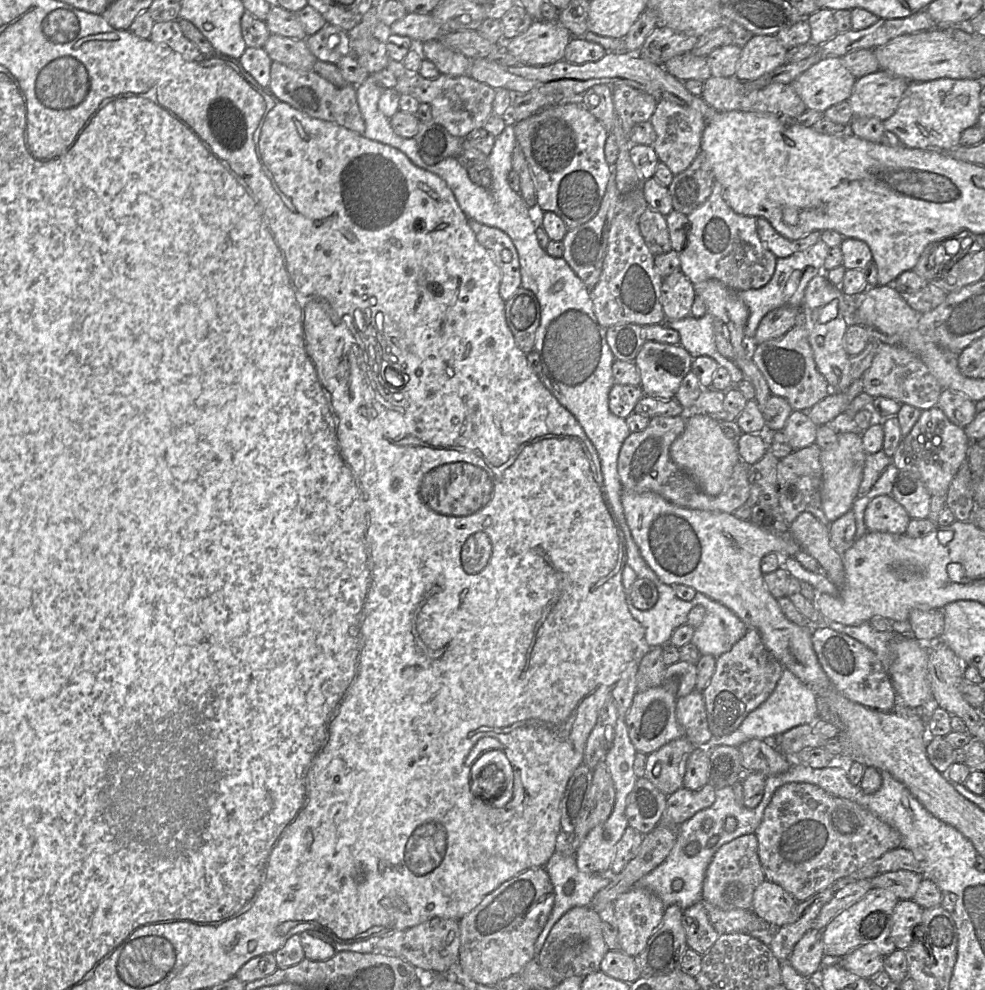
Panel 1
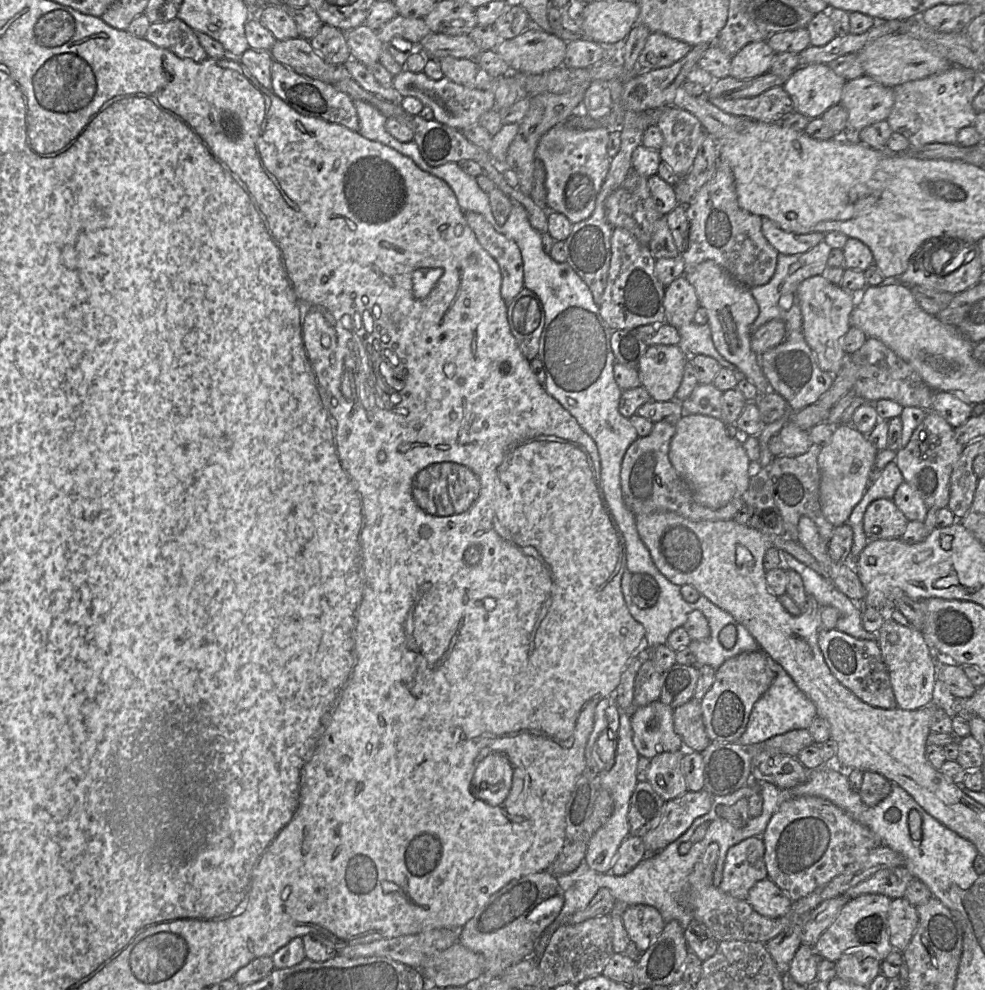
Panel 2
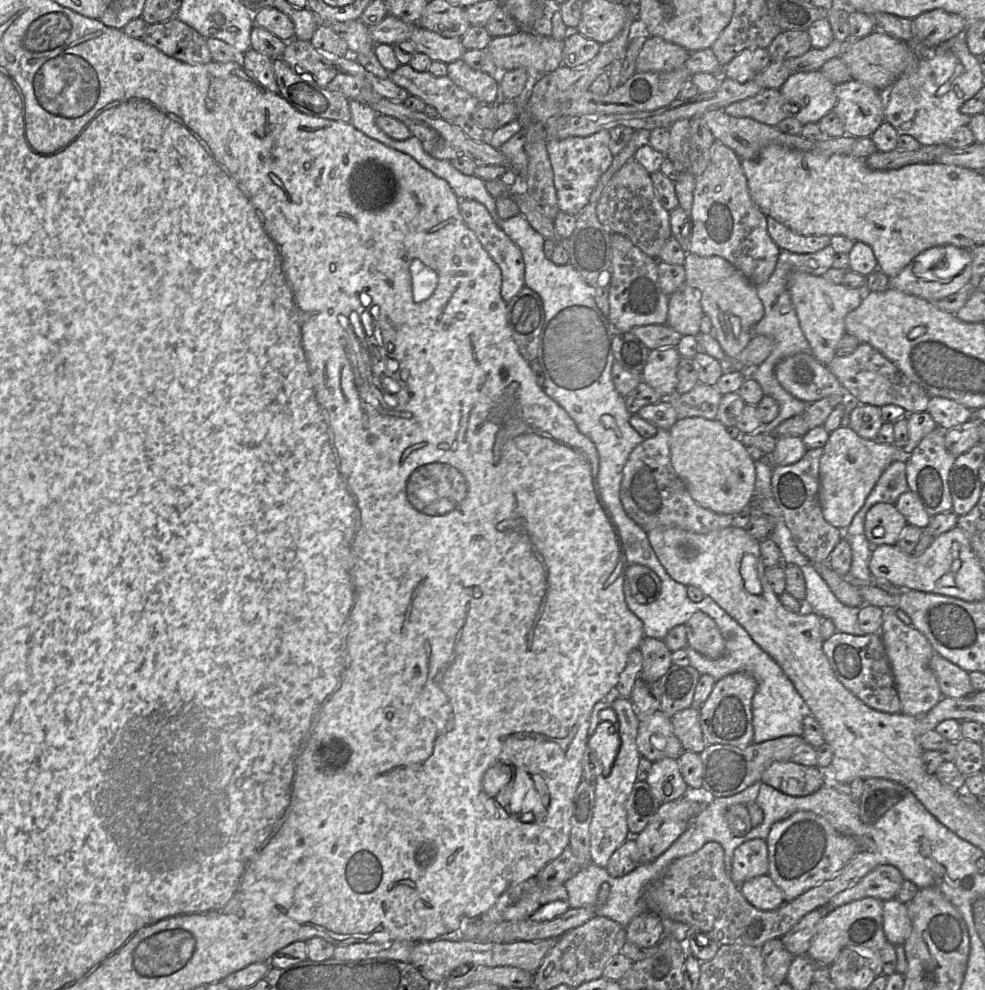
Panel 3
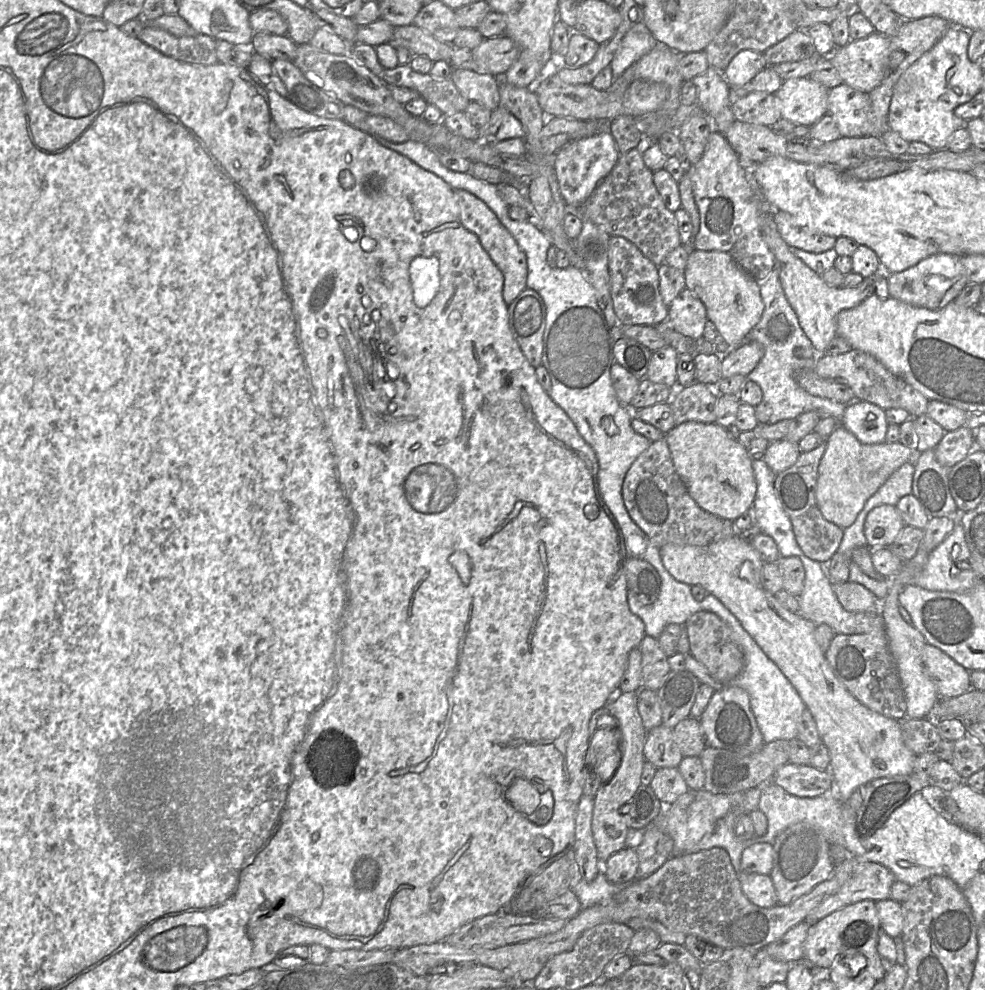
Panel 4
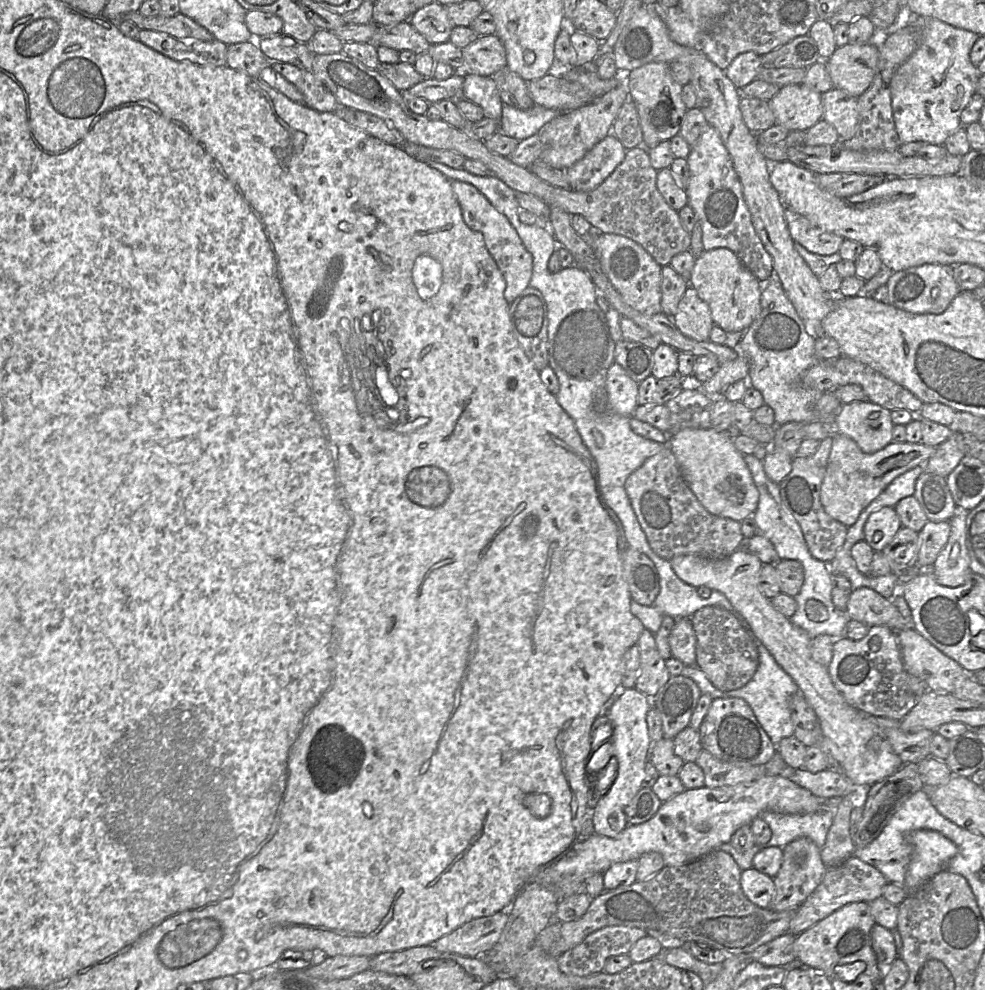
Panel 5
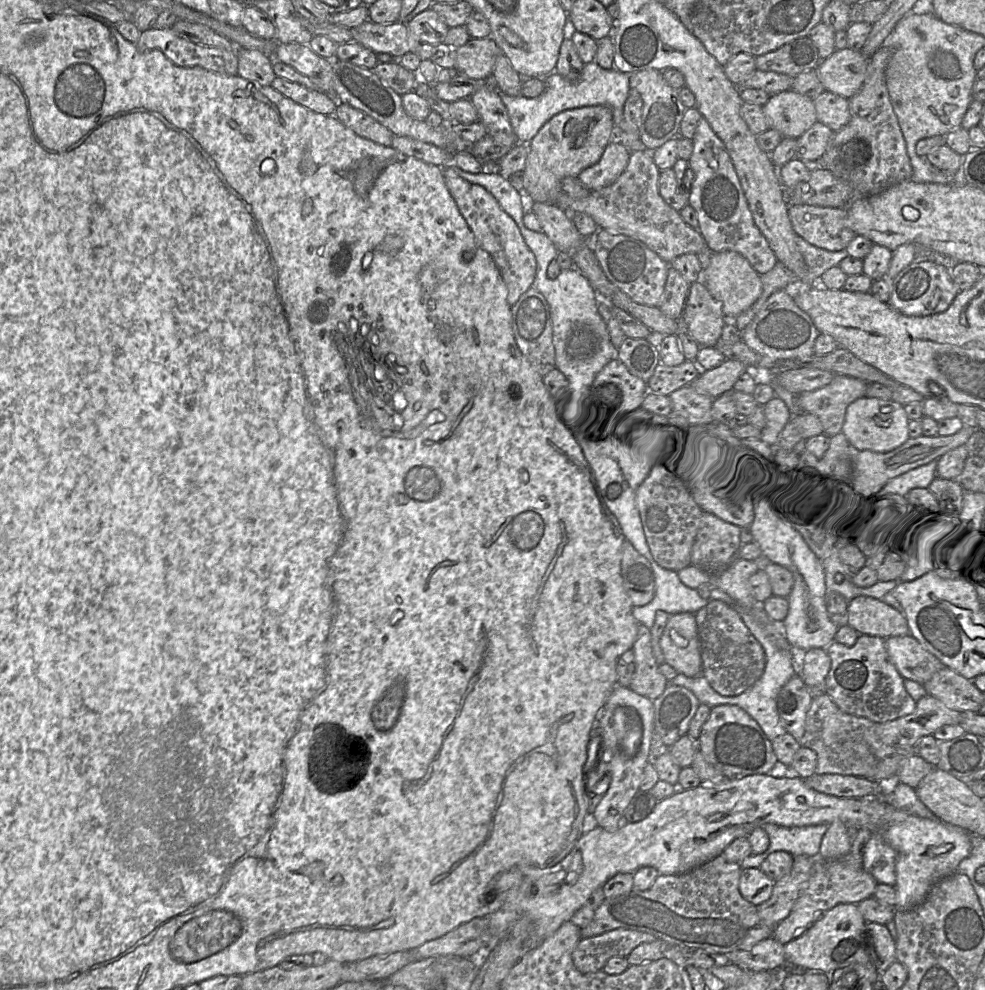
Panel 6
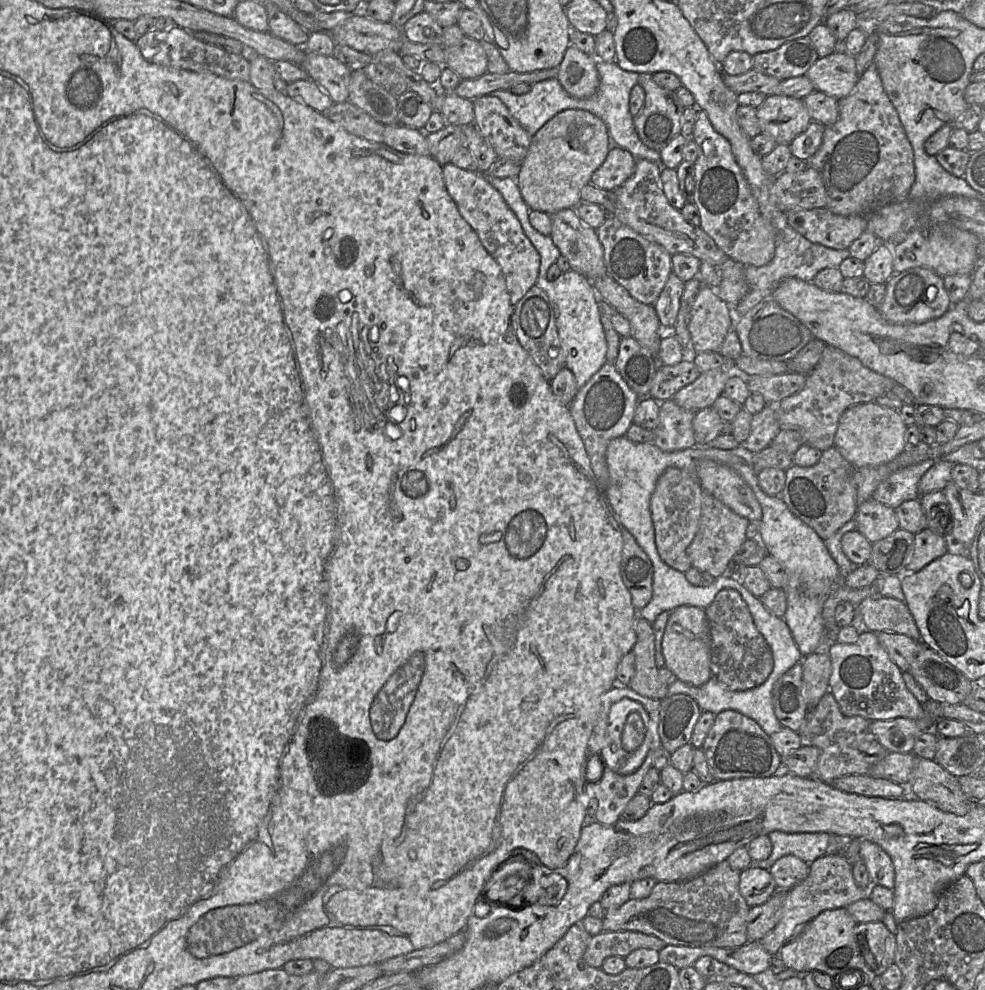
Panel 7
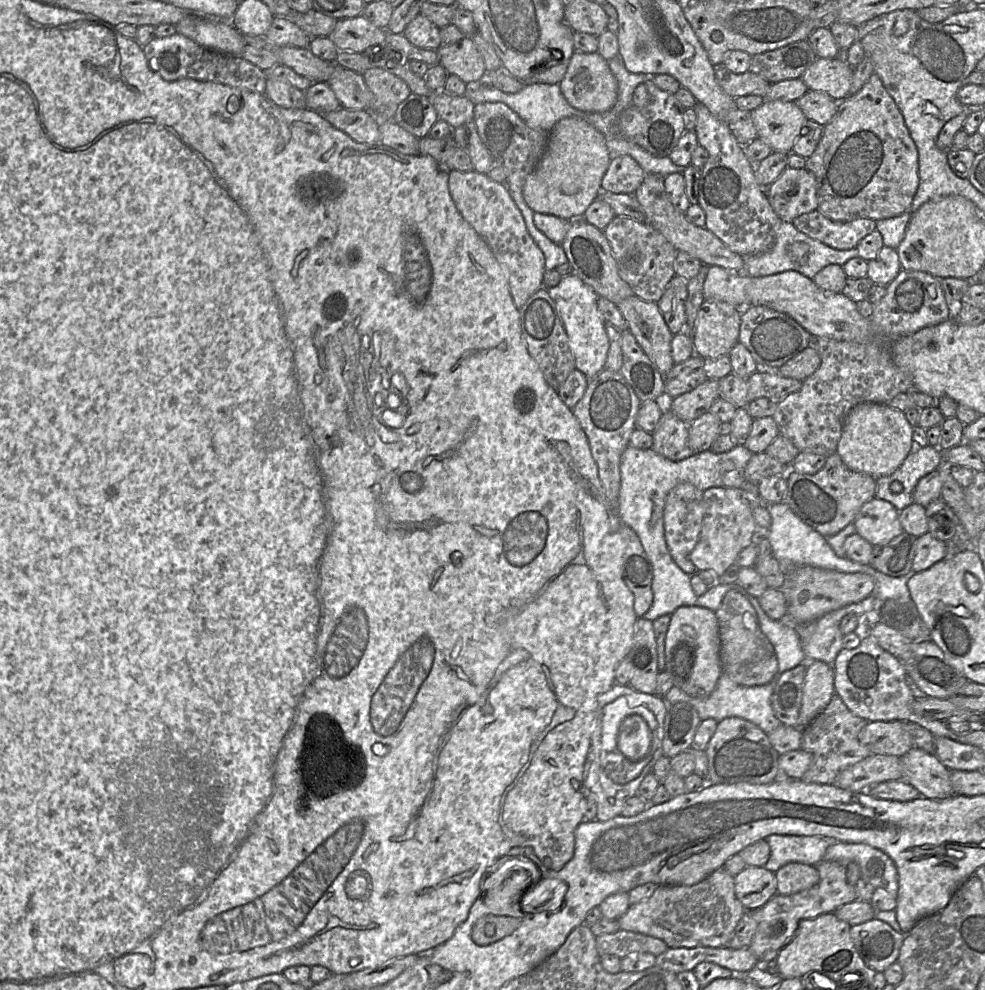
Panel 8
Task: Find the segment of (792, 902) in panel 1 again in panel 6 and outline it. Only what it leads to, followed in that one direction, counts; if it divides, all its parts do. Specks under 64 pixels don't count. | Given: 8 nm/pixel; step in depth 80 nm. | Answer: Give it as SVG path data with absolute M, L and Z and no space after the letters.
M743 868L739 891L745 900L758 906L770 898L774 883L760 868Z

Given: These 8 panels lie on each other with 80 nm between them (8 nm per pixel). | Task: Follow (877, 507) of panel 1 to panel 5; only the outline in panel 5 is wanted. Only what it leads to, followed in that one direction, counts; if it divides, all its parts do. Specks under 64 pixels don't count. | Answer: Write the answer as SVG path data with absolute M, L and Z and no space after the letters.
M894 507L872 512L864 525L864 539L874 551L881 551L902 527Z

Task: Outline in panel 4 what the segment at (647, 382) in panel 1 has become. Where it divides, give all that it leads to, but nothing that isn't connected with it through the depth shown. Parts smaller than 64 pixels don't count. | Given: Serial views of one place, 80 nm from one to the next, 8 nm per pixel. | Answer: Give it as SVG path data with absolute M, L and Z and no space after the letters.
M667 345L652 352L646 378L676 390L678 388L676 367L677 352Z

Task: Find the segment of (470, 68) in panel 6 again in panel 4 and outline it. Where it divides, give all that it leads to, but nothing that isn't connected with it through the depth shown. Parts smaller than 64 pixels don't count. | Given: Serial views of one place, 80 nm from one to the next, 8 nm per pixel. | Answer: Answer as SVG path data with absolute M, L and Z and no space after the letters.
M507 35L484 38L479 46L471 50L480 68L479 74L491 74L500 78L518 59L520 50Z

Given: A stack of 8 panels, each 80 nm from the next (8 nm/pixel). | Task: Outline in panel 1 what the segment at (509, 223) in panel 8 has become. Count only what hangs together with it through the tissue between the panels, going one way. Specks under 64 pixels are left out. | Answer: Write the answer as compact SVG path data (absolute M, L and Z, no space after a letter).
M469 219L477 241L491 254L500 268L500 296L506 302L521 286L519 255L510 237L503 231Z

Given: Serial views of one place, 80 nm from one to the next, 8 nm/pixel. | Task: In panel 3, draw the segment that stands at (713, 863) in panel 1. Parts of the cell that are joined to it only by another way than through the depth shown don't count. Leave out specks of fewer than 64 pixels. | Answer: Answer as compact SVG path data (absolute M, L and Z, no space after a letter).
M766 840L746 841L734 850L730 877L741 885L752 878L766 875L769 871L768 847Z

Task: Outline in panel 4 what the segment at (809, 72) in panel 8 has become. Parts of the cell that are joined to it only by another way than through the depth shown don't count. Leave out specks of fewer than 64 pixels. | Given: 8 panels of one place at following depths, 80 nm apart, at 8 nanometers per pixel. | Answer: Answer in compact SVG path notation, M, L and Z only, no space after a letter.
M874 32L864 39L850 40L846 45L836 47L830 56L830 61L844 84L855 90L869 93L882 82L886 74L888 49L889 37Z

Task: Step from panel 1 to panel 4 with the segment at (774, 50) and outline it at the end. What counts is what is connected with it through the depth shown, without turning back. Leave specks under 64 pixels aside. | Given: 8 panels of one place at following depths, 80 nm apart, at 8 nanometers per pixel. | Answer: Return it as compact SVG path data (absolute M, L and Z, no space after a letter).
M742 50L730 61L723 76L732 88L742 88L765 67L767 63L763 53Z

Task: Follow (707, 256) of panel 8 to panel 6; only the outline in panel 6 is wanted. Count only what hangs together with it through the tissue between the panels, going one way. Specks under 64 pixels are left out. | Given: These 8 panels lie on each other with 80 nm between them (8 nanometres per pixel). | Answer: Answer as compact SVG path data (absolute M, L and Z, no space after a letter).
M654 150L631 152L625 171L613 184L590 191L589 196L582 199L572 198L563 192L559 195L556 205L570 214L582 212L589 215L599 229L630 236L643 242L670 264L682 254L698 254L708 247L700 231L685 223L680 213L661 197L658 187L660 170L649 151Z

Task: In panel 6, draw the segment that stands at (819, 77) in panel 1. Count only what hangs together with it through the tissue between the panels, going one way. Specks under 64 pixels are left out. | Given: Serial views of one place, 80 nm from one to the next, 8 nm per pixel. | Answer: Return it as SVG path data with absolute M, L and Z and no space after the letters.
M792 89L770 96L762 107L770 128L777 130L783 137L797 139L817 122L814 99Z

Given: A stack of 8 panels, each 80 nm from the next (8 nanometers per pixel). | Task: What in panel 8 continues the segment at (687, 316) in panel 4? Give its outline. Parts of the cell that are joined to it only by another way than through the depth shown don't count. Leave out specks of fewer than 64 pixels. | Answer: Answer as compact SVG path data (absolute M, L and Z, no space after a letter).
M705 299L694 322L694 353L703 359L728 356L739 341L741 309L726 302Z

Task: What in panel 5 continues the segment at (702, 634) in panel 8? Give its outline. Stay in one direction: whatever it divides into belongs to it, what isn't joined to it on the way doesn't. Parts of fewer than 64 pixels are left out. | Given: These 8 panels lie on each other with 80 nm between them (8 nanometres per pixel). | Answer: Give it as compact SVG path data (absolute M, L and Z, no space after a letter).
M690 618L676 619L668 641L672 657L685 666L696 665L696 636Z

